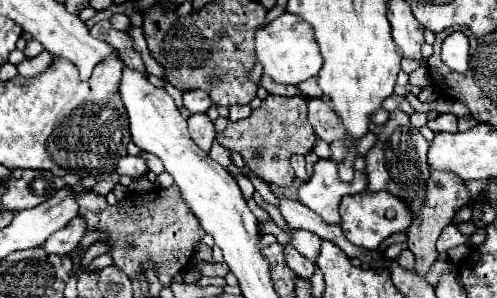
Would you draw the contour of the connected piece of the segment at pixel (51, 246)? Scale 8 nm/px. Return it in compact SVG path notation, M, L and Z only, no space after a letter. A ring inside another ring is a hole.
M75 217L73 221L69 221L67 227L53 233L45 241L45 251L55 253L55 255L67 255L77 249L83 235L85 235L85 221L81 217Z

